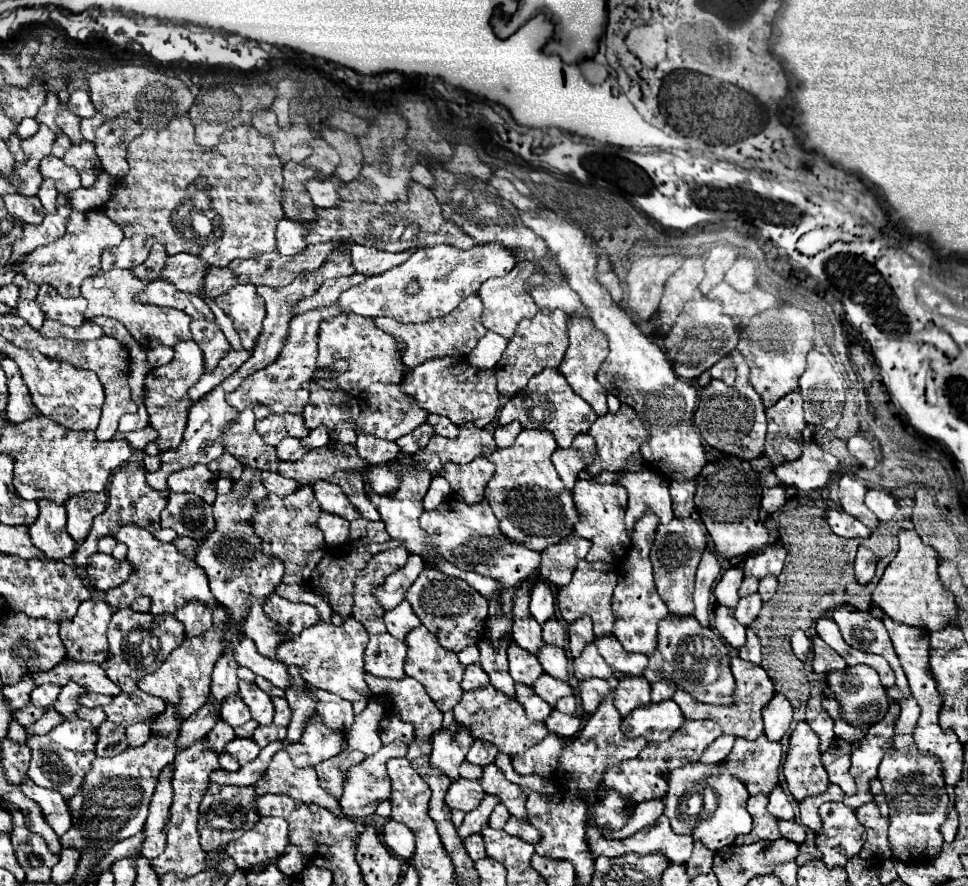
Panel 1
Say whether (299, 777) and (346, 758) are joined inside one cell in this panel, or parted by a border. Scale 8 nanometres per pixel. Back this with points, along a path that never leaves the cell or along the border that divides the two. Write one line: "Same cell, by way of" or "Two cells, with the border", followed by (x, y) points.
Two cells, with the border (315, 767), (322, 788), (325, 788), (325, 791), (328, 791), (330, 794), (332, 794), (332, 796), (335, 796), (337, 799), (339, 799)

